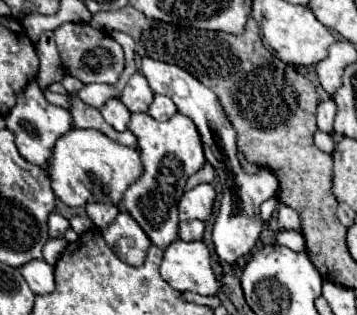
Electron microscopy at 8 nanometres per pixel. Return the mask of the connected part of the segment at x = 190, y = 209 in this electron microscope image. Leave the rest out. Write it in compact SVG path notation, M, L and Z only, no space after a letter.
M200 183L194 189L186 191L178 203L180 221L186 221L186 219L206 221L212 213L214 197L216 197L216 191L210 183Z

